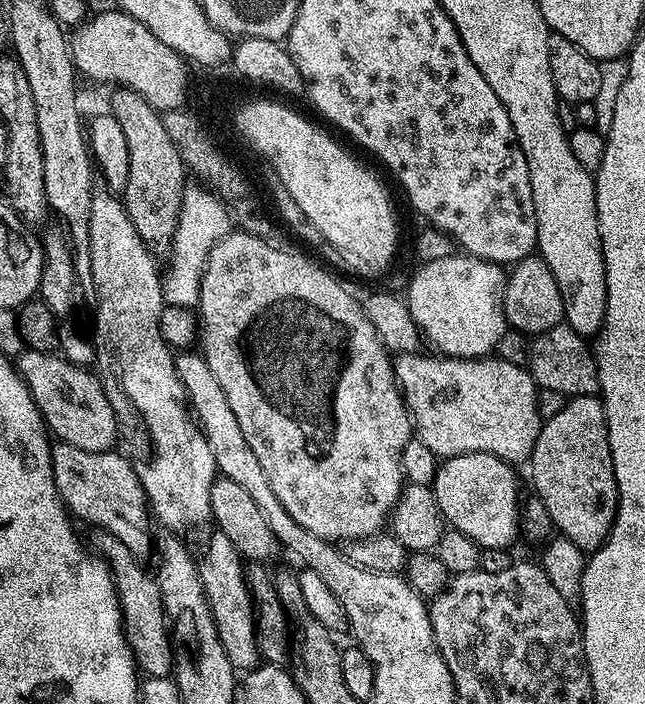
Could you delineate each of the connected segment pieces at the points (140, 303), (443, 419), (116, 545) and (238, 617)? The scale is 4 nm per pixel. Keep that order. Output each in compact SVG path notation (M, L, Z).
M93 191L90 202L90 270L91 291L96 292L96 336L94 335L94 368L104 385L110 406L114 410L119 427L136 443L136 456L132 460L134 470L144 487L144 495L150 512L164 523L169 532L184 534L187 528L212 520L210 494L212 484L218 479L214 453L206 442L204 431L194 419L188 403L188 392L176 369L176 356L164 339L160 329L160 315L165 308L162 272L156 269L156 260L147 244L134 230L124 201L111 191Z
M405 352L394 360L396 382L404 396L404 405L412 417L415 435L438 458L447 458L467 452L485 452L508 461L513 466L531 461L532 451L538 442L542 417L538 410L536 379L522 364L506 362L499 358L459 360L456 356L431 354L420 356L416 352Z
M97 531L95 551L106 561L112 571L112 581L120 599L120 613L124 616L124 636L132 648L137 669L145 677L172 676L174 657L172 655L172 638L168 617L164 614L162 594L156 584L155 575L144 570L141 561L114 534Z
M212 530L208 536L208 545L204 548L204 557L198 560L202 586L210 602L210 614L214 614L214 626L218 626L218 638L226 658L230 658L233 668L251 670L261 663L258 642L256 641L256 611L252 605L252 591L248 588L246 564L240 551L218 530Z

